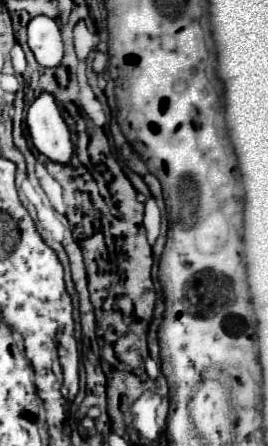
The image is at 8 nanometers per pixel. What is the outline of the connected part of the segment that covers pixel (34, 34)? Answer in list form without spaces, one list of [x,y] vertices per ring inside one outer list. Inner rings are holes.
[[[35,17],[27,27],[27,43],[43,67],[57,67],[63,59],[63,43],[61,33],[51,17]]]

